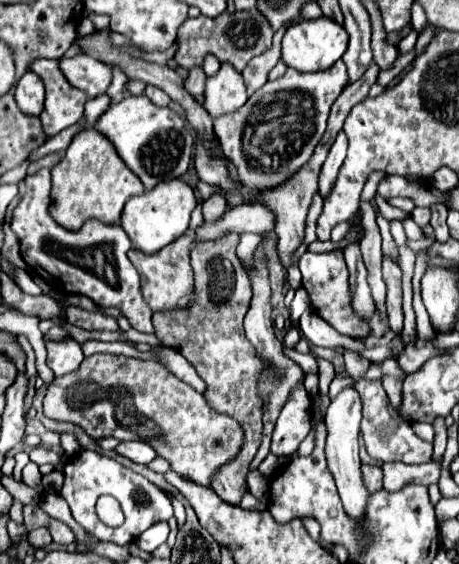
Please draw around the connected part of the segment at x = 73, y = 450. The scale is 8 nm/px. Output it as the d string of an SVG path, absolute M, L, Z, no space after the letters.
M60 434L60 442L64 453L68 456L74 456L81 451L74 434Z

